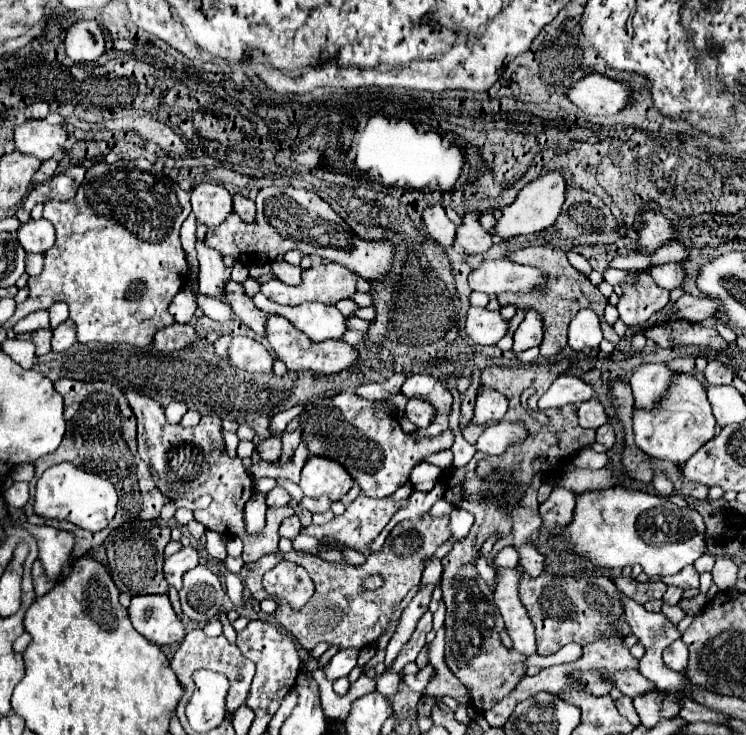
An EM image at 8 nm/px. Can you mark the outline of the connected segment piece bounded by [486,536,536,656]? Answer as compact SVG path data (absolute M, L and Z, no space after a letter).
M504 536L500 542L494 544L492 552L486 556L488 564L496 570L498 574L498 586L494 592L494 604L498 606L504 622L506 622L506 630L514 642L514 650L532 656L536 654L536 636L534 636L534 628L532 628L532 620L526 614L526 608L522 606L520 598L518 598L518 580L520 580L520 572L518 570L510 570L510 568L500 568L494 564L494 556L512 544L512 536Z

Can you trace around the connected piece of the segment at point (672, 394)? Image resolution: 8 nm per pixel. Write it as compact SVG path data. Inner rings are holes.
M678 372L678 376L672 376L666 396L652 410L634 406L632 412L632 428L638 448L642 448L652 458L672 460L676 464L684 464L714 436L714 424L716 420L706 396L706 386L688 372Z

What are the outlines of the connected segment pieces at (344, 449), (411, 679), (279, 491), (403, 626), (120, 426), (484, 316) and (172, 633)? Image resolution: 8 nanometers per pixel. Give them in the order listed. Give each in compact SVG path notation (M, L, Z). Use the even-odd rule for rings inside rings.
M340 392L334 398L312 400L302 414L302 438L308 444L310 454L328 456L338 460L358 482L364 496L386 498L394 494L404 482L408 482L412 468L426 456L448 450L454 442L450 430L436 438L412 440L402 432L398 418L388 410L384 402L372 402L352 392Z
M428 664L426 668L422 668L418 674L414 674L414 676L404 676L404 682L412 688L412 690L416 690L416 692L424 692L424 688L428 686L428 682L432 680L432 676L434 676L434 668L432 668L432 664Z
M280 486L272 488L272 490L266 494L266 504L268 504L268 506L284 506L284 504L288 504L288 502L290 502L290 494L288 494L284 488L280 488Z
M432 584L424 586L424 588L412 598L412 602L406 606L406 610L402 612L398 630L396 630L396 634L392 636L392 640L390 640L390 644L388 644L388 648L386 648L386 660L384 660L386 672L388 672L390 664L394 662L394 658L398 656L398 652L402 650L402 646L408 642L408 638L410 638L410 634L414 632L414 628L416 628L418 620L422 618L422 614L428 612L428 602L432 600L434 588L436 588L436 586L432 586Z
M60 378L54 382L54 388L64 398L64 412L66 412L66 434L60 444L60 448L44 458L48 458L44 464L36 462L36 472L42 474L46 468L60 464L60 462L72 462L86 472L94 472L98 476L108 476L112 484L116 486L116 492L120 496L118 500L118 512L114 520L100 530L98 534L84 534L82 528L76 528L74 524L44 520L36 514L28 514L30 524L46 524L52 528L68 530L74 534L76 544L70 554L70 564L74 558L86 554L90 548L96 548L102 544L102 540L108 536L112 528L118 528L124 522L130 520L154 520L160 516L160 508L166 504L166 496L158 490L148 464L138 456L136 450L136 416L124 396L124 392L108 382L80 382L72 378Z
M470 308L466 332L476 344L496 344L508 332L508 320L504 320L500 312L492 312L488 308Z
M168 594L134 596L128 614L134 628L158 646L178 644L184 638L184 624L174 614Z

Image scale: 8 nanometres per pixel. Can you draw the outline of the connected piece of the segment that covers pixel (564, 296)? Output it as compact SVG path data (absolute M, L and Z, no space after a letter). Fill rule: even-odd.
M526 246L526 248L522 248L522 250L516 250L516 252L508 254L506 258L512 260L512 262L518 262L518 264L526 264L526 266L538 268L538 270L546 272L546 276L548 276L548 282L546 282L544 286L536 288L536 292L528 292L528 294L504 292L504 294L496 296L502 306L506 306L506 304L516 304L518 308L536 310L536 312L542 314L542 318L544 318L544 332L546 332L546 334L544 334L544 342L542 342L542 346L540 346L540 354L542 354L544 358L554 358L554 356L558 356L558 354L564 350L564 346L568 344L568 342L566 342L568 324L570 324L572 316L576 316L576 312L582 310L582 308L590 308L590 310L594 310L594 312L598 314L598 318L600 318L600 322L602 322L602 332L604 332L604 338L606 338L606 340L610 340L610 342L614 342L614 344L620 342L620 338L618 338L618 334L614 332L614 328L612 328L610 324L606 324L606 320L604 320L604 308L606 308L606 304L608 304L608 298L604 298L604 296L600 294L600 290L588 280L588 276L584 276L582 272L578 272L576 268L570 266L570 262L568 262L568 258L566 258L566 254L564 254L562 250L558 250L558 248L548 248L548 246Z

